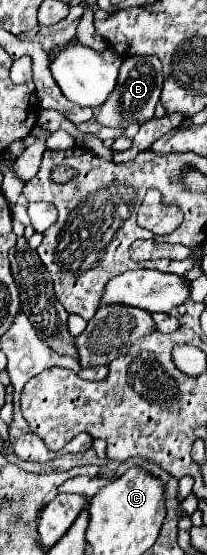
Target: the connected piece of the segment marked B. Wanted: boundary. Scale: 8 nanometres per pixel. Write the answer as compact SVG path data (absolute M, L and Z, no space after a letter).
M132 56L122 62L118 86L114 88L114 92L110 92L110 98L106 98L106 102L100 106L100 112L94 116L100 126L126 128L134 122L144 124L154 116L154 106L160 100L162 92L162 66L150 64L150 60L150 56Z

